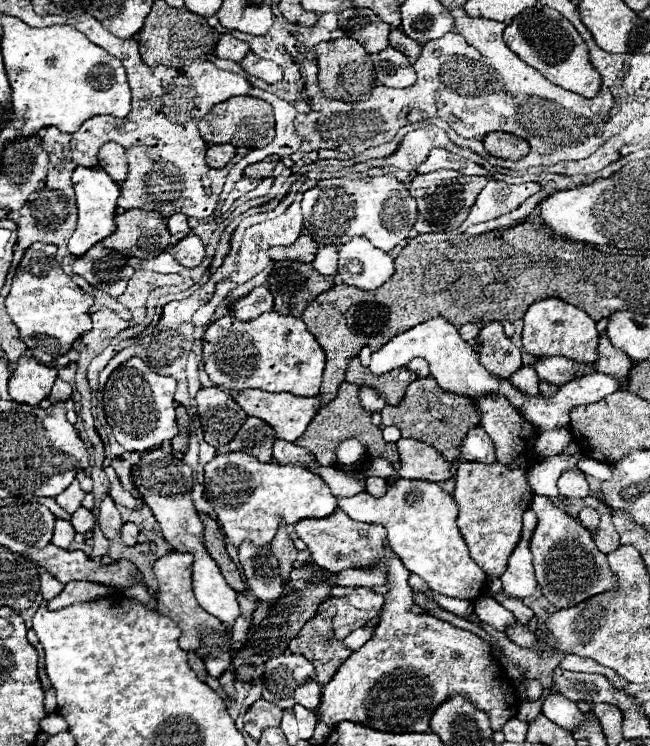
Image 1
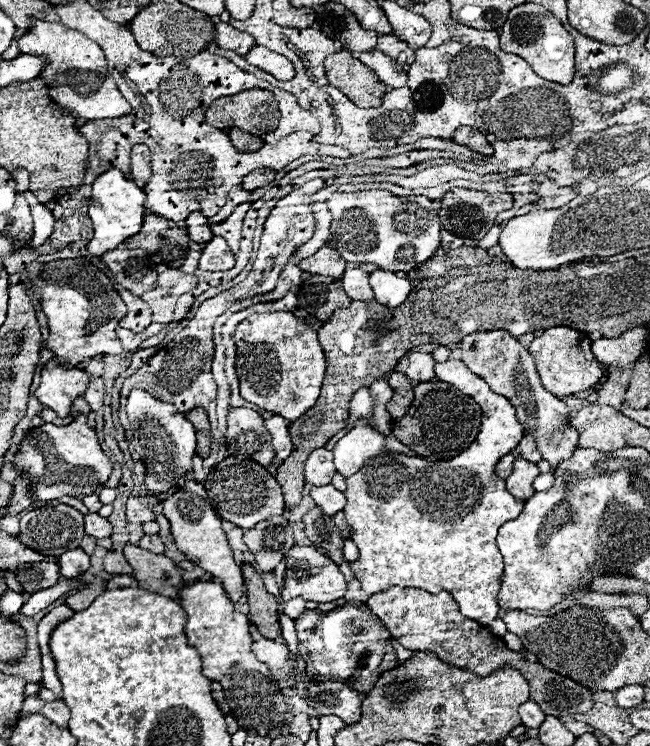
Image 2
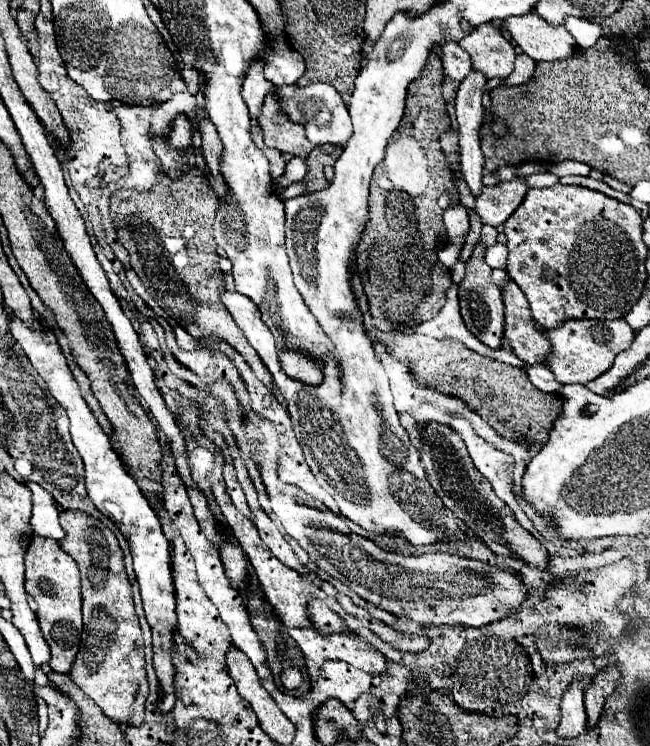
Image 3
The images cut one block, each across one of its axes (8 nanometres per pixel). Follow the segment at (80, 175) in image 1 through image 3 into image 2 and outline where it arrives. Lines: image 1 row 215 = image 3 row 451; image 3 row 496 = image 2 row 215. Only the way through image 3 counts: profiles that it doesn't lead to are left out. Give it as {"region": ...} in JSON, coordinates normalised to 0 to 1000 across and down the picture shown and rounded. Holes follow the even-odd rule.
{"region":[[[172,225],[148,239],[148,244],[142,247],[142,268],[135,279],[135,287],[145,298],[145,319],[135,324],[142,343],[157,343],[166,335],[178,335],[188,324],[215,311],[225,282],[222,268],[222,255],[212,252],[200,239],[194,239],[182,225]]]}

